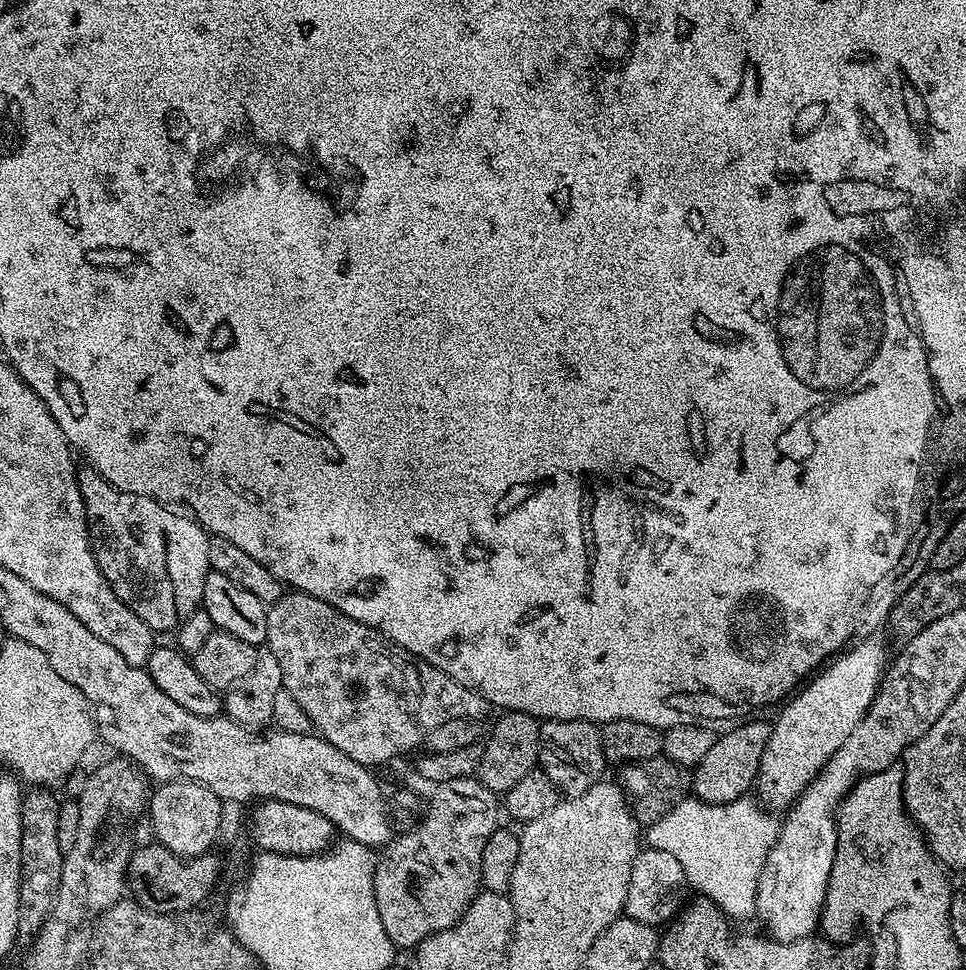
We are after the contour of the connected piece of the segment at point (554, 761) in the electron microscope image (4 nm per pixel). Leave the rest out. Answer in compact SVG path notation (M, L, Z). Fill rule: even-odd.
M546 720L540 725L539 771L548 775L565 797L571 798L599 784L605 775L600 728L590 720Z

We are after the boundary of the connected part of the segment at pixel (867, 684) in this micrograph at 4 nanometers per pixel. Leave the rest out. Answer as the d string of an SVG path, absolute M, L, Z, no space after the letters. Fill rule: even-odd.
M873 634L841 652L820 671L810 686L806 686L806 690L776 713L771 721L770 742L766 742L754 785L755 795L763 807L776 814L791 808L826 766L834 750L838 750L838 746L850 738L854 726L862 722L890 663L890 652L888 656L882 637Z

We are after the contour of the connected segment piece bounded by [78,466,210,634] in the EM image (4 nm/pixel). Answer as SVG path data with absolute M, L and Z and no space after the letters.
M84 466L79 469L78 479L80 489L82 490L82 498L84 505L88 511L88 538L92 542L92 553L98 562L98 566L102 570L102 574L106 578L106 582L110 582L110 586L114 590L114 594L118 594L118 598L126 606L130 606L130 610L134 610L134 614L138 614L138 618L142 618L142 622L146 622L146 626L150 626L153 633L160 632L171 633L173 629L179 625L181 619L190 614L194 614L201 607L204 599L204 583L209 574L208 567L208 538L209 533L205 532L204 527L198 523L191 515L185 514L183 511L171 512L161 501L155 498L149 498L144 494L134 492L119 492L110 482L106 482L95 472L90 466Z

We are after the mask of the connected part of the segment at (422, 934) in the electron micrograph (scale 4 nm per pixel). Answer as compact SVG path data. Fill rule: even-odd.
M472 776L442 782L431 791L432 801L427 801L420 821L384 845L374 870L378 918L397 949L415 949L428 936L455 924L471 906L482 888L482 850L498 827L497 793Z

